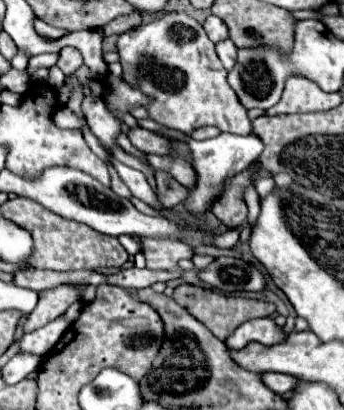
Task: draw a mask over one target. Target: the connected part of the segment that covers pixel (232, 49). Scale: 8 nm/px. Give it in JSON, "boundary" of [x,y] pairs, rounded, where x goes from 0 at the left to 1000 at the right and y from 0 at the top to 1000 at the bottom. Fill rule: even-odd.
{"boundary":[[[651,98],[651,102],[628,107],[628,127],[634,127],[634,141],[645,146],[645,156],[651,156],[651,166],[657,166],[657,171],[680,166],[692,117],[680,112],[680,102],[674,102],[674,98]]]}

